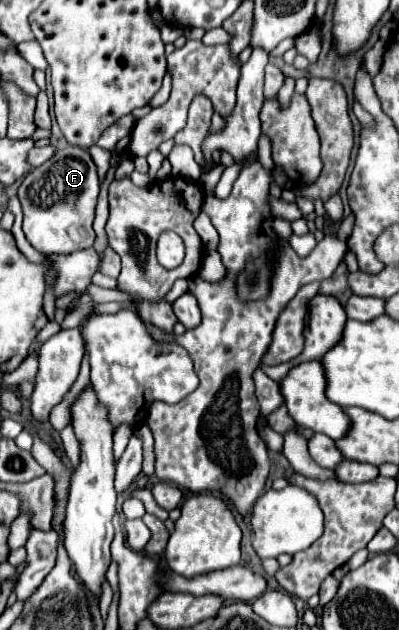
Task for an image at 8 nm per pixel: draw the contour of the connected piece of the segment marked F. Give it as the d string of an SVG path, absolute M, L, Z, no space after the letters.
M81 146L57 150L49 162L31 170L19 186L23 206L23 232L41 254L71 254L95 242L93 218L99 196L99 176L91 154Z

